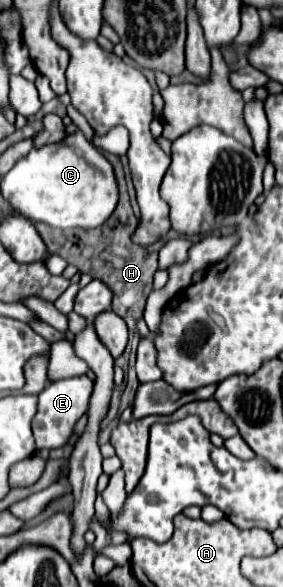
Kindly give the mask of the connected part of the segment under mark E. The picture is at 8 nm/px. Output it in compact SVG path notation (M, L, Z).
M82 375L82 377L52 381L38 395L38 411L32 421L32 431L34 431L38 449L58 449L58 447L64 447L70 443L70 439L74 435L74 425L88 409L92 389L94 389L94 383L86 375Z

